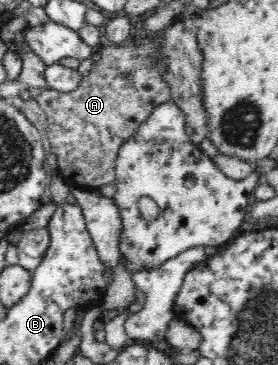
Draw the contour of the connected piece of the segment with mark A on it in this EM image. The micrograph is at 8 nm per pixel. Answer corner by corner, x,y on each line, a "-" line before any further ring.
150,34
140,41
133,41
128,47
112,45
103,49
96,58
95,68
81,79
79,86
71,92
58,90
41,90
34,93
34,98
46,112
47,135
50,152
58,158
59,176
68,186
82,189
99,189
101,186
112,184
116,180
116,161
121,146
136,133
140,123
144,123
150,113
161,103
168,102
170,88
162,78
164,68
152,68
154,55
160,48
152,44
154,35

